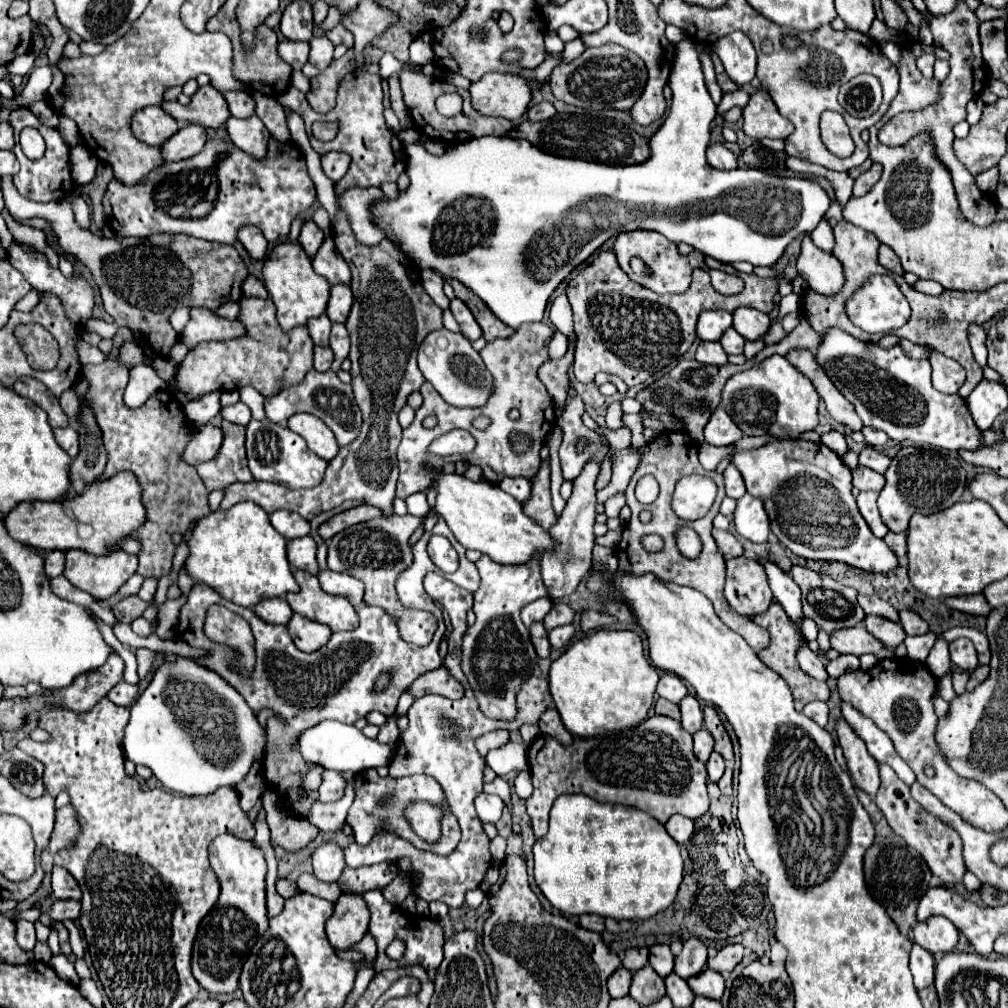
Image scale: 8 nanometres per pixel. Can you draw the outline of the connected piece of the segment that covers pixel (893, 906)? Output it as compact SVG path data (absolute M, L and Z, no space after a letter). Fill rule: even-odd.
M858 789L858 799L864 805L864 809L870 813L870 819L872 819L874 829L876 829L876 839L874 839L872 847L866 851L866 855L864 855L866 885L870 889L872 899L878 901L880 905L884 905L886 913L892 917L898 931L902 935L910 937L910 929L916 923L916 905L918 905L920 897L926 893L926 889L930 885L930 879L932 879L932 873L930 873L926 861L922 859L922 855L918 851L914 851L912 847L908 847L906 841L890 829L890 825L886 823L882 811L860 789Z

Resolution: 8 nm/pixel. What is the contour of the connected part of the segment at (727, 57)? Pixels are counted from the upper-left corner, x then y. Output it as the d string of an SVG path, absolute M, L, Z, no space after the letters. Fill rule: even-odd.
M734 31L718 39L712 45L712 51L720 57L728 77L736 85L750 83L756 75L756 51L752 47L752 41L744 33Z

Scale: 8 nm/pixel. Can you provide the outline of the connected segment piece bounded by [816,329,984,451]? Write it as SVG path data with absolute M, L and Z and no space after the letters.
M840 329L824 333L822 345L816 349L816 359L836 389L856 407L862 423L888 433L890 439L936 445L950 451L978 451L984 447L982 431L972 421L966 399L957 393L938 393L932 387L928 359L908 359L898 345L880 349Z

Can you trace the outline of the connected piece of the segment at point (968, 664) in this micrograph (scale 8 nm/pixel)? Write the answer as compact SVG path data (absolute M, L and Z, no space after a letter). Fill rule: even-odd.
M956 639L950 643L950 659L958 669L968 673L972 673L978 667L976 649L968 639Z

